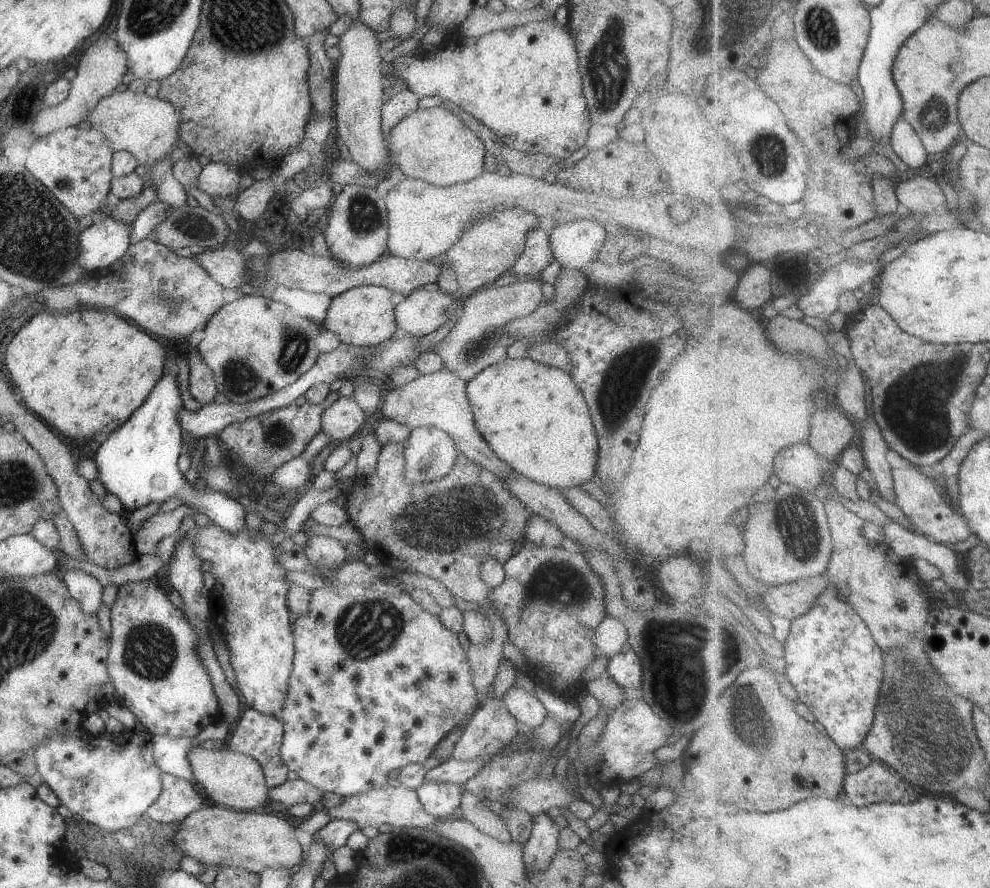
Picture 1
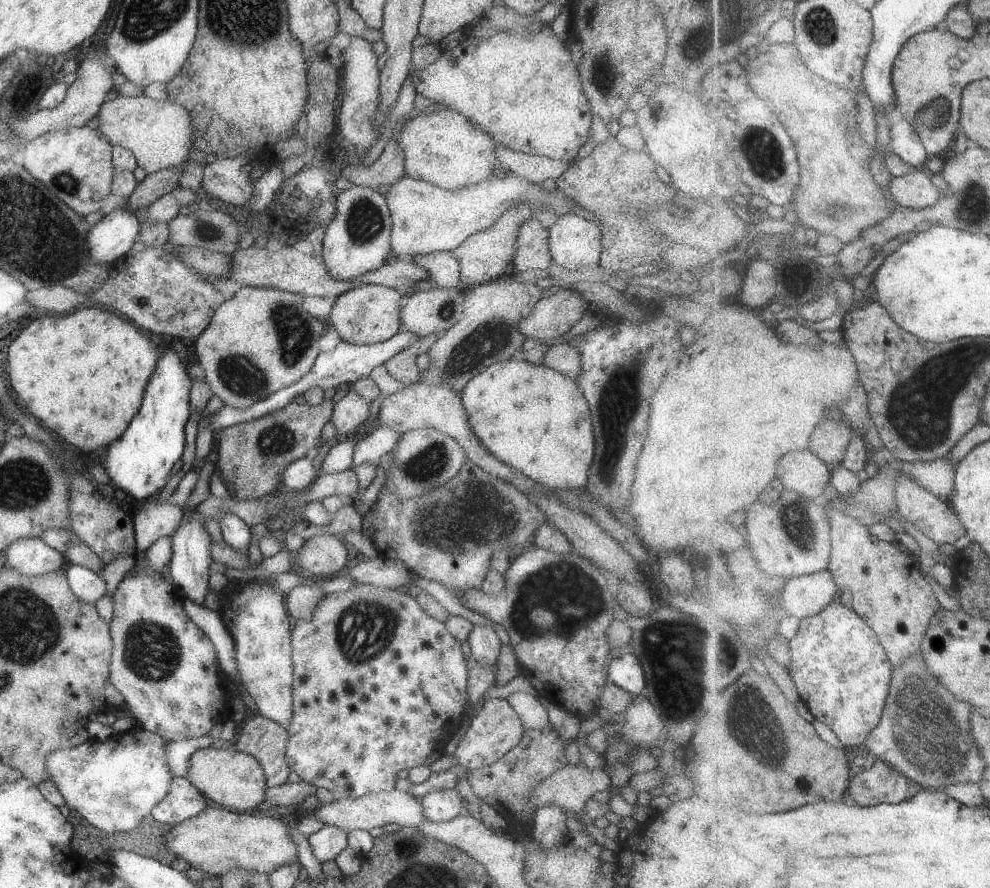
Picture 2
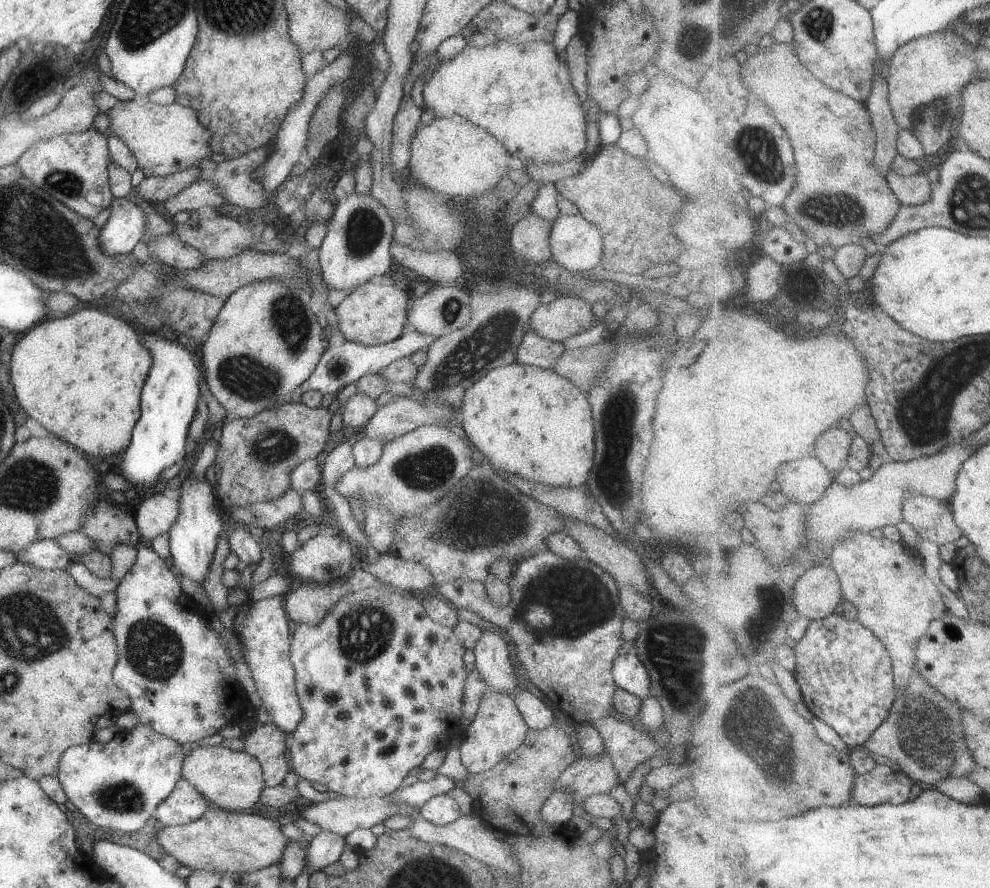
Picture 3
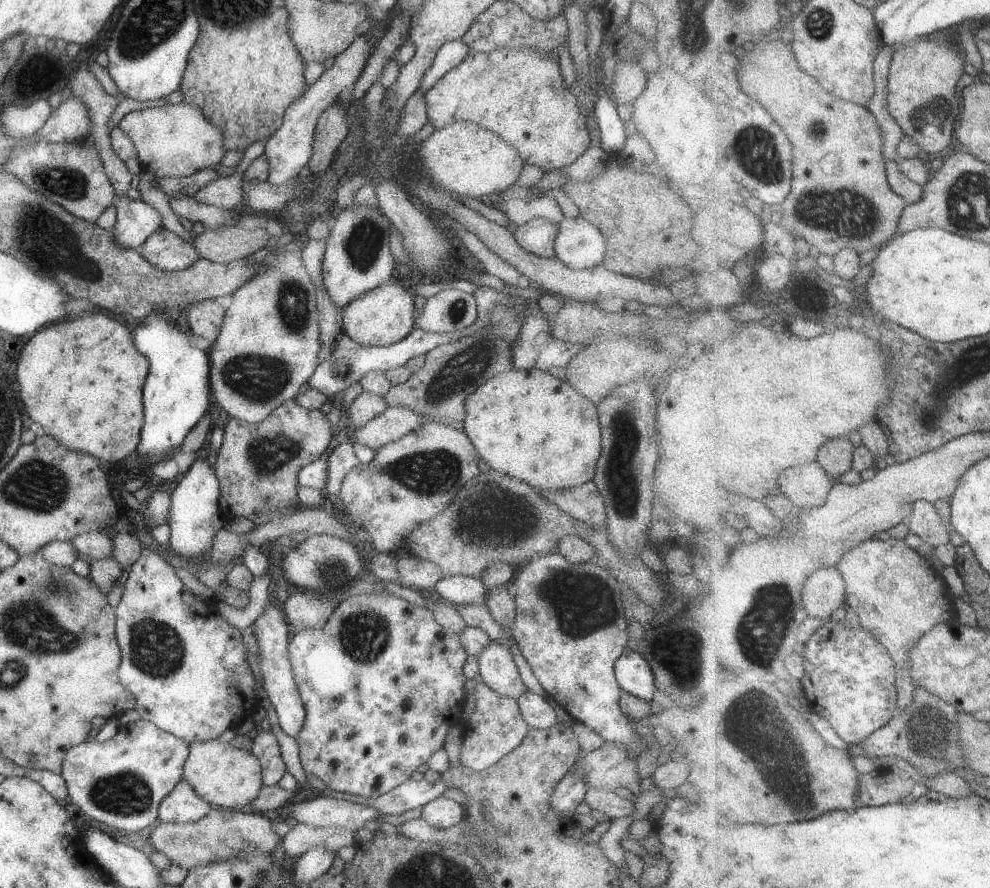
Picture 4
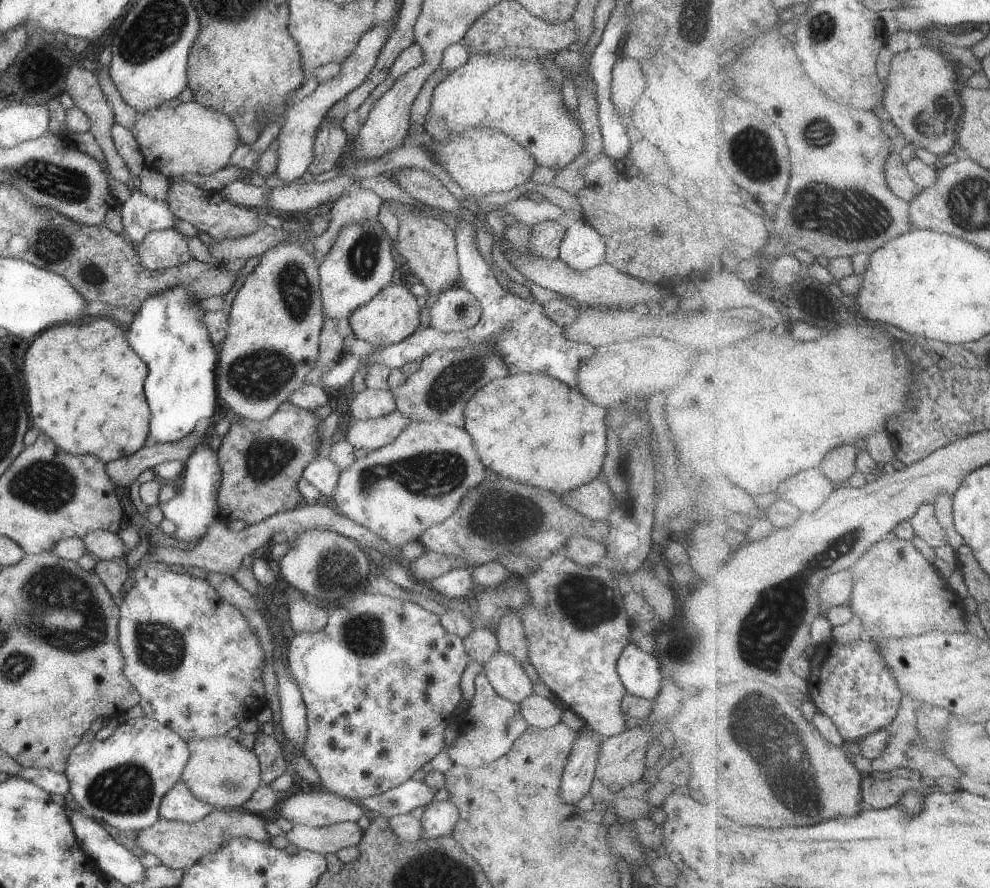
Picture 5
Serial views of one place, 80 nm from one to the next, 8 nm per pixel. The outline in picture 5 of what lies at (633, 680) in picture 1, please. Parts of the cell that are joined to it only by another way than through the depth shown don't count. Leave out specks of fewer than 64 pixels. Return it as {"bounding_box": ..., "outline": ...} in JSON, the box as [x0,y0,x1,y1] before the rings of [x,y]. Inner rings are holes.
{"bounding_box":[616,642,663,700],"outline":[[[631,642],[616,660],[616,673],[627,693],[647,700],[655,698],[663,677],[658,660]]]}

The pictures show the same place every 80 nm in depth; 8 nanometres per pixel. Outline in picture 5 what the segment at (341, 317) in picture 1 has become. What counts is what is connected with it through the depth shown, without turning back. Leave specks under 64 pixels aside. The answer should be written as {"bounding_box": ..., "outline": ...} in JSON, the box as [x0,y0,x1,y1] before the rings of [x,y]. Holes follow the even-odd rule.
{"bounding_box":[349,282,420,347],"outline":[[[391,282],[349,315],[349,326],[355,339],[365,340],[372,347],[386,347],[401,342],[419,328],[420,307],[416,297],[402,282],[396,285]]]}

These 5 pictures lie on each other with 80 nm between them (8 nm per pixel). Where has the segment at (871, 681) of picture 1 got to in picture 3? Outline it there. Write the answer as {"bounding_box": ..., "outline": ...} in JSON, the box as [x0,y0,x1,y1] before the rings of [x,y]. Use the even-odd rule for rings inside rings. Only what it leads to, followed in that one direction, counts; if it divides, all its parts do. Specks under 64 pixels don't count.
{"bounding_box":[792,614,897,750],"outline":[[[833,614],[830,617],[812,621],[805,638],[792,643],[797,657],[797,672],[793,674],[808,710],[826,723],[841,738],[849,750],[864,749],[871,735],[891,716],[897,700],[897,686],[894,680],[892,656],[881,639],[861,621]]]}

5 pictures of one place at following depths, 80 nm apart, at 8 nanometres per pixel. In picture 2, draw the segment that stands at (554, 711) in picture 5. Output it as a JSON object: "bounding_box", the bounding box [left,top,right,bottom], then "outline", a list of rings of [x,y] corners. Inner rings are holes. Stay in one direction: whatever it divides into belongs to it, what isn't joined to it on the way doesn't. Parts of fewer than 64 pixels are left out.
{"bounding_box":[503,691,549,729],"outline":[[[522,691],[503,692],[509,706],[517,713],[523,729],[543,729],[549,727],[547,711],[539,703],[538,697]]]}

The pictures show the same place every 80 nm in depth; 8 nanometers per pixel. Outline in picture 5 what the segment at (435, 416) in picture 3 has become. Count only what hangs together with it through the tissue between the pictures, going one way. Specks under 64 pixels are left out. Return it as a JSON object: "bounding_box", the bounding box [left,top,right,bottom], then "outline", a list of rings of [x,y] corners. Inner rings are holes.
{"bounding_box":[345,408,410,451],"outline":[[[395,408],[393,412],[377,418],[351,420],[345,440],[353,448],[372,451],[389,444],[409,423],[410,420]]]}

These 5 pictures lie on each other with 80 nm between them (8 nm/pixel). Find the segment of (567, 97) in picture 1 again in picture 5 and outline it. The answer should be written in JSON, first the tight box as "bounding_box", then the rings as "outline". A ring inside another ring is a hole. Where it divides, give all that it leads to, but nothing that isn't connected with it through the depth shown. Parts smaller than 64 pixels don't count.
{"bounding_box":[422,51,584,169],"outline":[[[503,51],[503,56],[499,57],[496,53],[491,54],[481,54],[476,53],[475,55],[470,54],[469,58],[456,69],[449,71],[447,76],[444,76],[444,79],[435,86],[432,90],[428,111],[424,114],[424,123],[422,124],[422,128],[429,134],[431,140],[434,144],[444,143],[448,140],[449,135],[453,135],[454,133],[461,133],[466,128],[469,127],[485,127],[488,129],[495,129],[503,134],[506,134],[508,137],[511,137],[517,144],[520,144],[529,154],[534,158],[537,166],[547,166],[547,168],[551,169],[561,169],[563,166],[567,166],[578,154],[581,152],[583,137],[584,134],[582,130],[579,129],[579,121],[577,118],[573,118],[564,107],[564,104],[561,102],[560,91],[558,88],[554,88],[551,81],[547,79],[547,76],[541,70],[541,66],[538,62],[528,62],[527,60],[521,60],[516,56],[516,52]]]}

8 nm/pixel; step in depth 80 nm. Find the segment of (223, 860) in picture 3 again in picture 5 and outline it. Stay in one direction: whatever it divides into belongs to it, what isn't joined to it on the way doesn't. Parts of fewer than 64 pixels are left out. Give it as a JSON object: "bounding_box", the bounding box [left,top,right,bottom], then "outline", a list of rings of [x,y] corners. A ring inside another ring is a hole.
{"bounding_box":[135,808,270,869],"outline":[[[213,808],[207,816],[191,824],[158,818],[149,825],[149,828],[144,828],[135,834],[135,850],[140,854],[150,852],[159,859],[161,865],[168,869],[182,869],[192,865],[205,853],[214,852],[215,849],[235,837],[268,843],[270,836],[265,832],[263,825],[263,820],[259,818],[259,815],[248,813],[239,808]]]}

